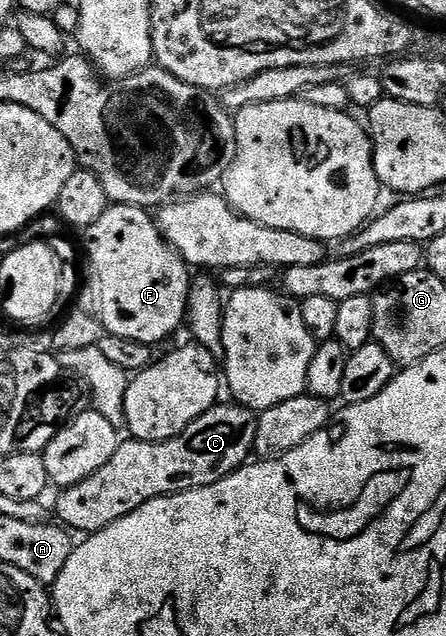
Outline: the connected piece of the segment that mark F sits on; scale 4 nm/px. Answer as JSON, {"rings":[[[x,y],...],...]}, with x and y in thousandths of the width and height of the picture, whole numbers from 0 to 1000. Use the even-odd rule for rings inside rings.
{"rings":[[[242,321],[226,344],[195,355],[191,371],[195,404],[204,409],[206,426],[213,428],[222,500],[247,528],[298,533],[307,539],[348,546],[354,544],[354,536],[397,522],[401,511],[406,517],[419,495],[419,465],[428,456],[433,429],[419,412],[365,374],[350,343],[332,330],[318,329],[314,322]]]}

